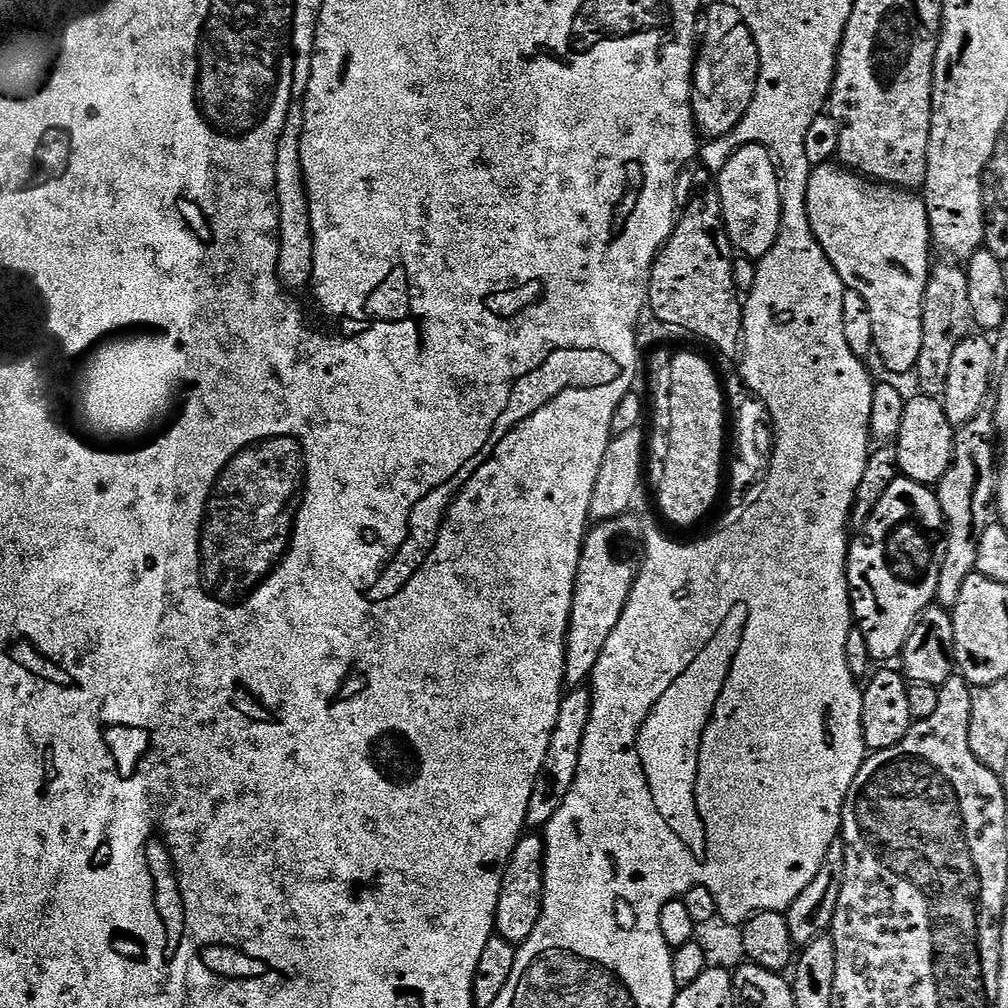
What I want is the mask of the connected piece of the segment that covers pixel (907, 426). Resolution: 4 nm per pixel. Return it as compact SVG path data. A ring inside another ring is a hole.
M916 394L909 399L902 417L902 426L894 441L900 476L919 484L935 486L946 474L952 461L954 429L946 418L943 403L935 396Z

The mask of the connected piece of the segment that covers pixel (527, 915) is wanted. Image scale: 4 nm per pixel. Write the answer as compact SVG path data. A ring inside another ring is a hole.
M524 834L504 867L504 877L498 898L495 935L506 938L517 946L526 942L538 926L538 918L544 901L544 838L540 834ZM532 835L532 836L528 836Z

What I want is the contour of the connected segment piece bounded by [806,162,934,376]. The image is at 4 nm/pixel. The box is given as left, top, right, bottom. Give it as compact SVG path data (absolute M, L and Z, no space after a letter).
M829 162L813 167L806 190L806 210L810 226L834 270L842 278L845 289L862 294L870 306L874 322L875 355L880 356L884 368L896 376L904 376L915 369L922 350L922 310L930 275L928 251L934 241L928 225L928 211L923 199L915 191L873 182L839 163Z

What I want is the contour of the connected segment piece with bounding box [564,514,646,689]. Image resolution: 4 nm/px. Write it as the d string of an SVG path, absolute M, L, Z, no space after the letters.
M633 514L615 516L593 523L584 537L584 548L576 571L576 585L572 599L572 613L568 619L568 649L564 663L564 683L569 689L587 685L594 666L606 650L606 641L614 634L622 610L630 598L630 590L644 562L646 527Z

